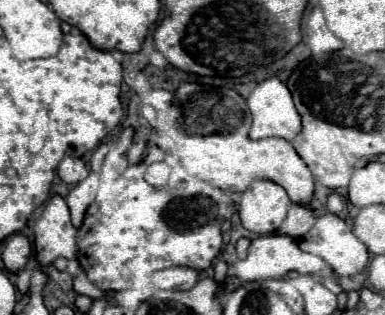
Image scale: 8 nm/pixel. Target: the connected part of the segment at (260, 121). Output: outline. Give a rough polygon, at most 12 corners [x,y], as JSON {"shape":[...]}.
{"shape":[[278,77],[246,103],[250,139],[298,135],[300,115]]}

